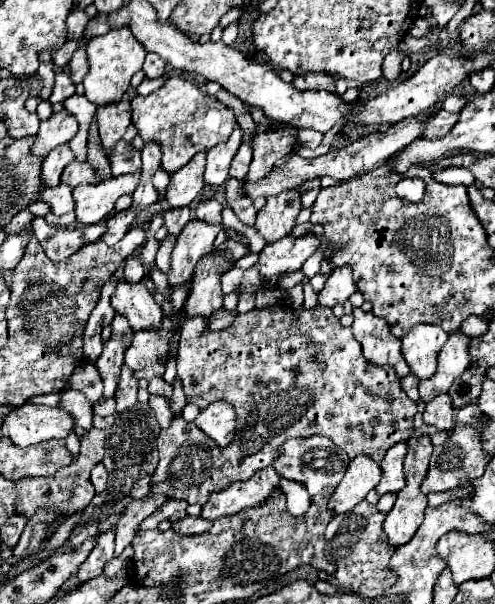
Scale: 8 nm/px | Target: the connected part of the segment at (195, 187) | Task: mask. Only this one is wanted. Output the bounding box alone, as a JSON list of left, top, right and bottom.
[167,152,205,208]

